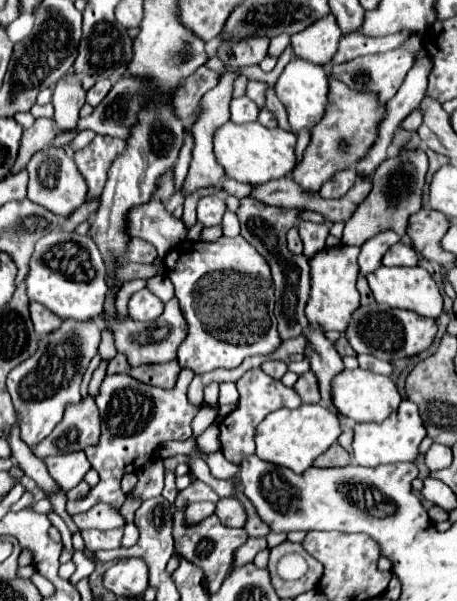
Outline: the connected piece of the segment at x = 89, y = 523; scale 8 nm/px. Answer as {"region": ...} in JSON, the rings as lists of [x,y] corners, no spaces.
{"region":[[[97,504],[93,506],[89,512],[85,514],[75,514],[71,516],[73,522],[77,524],[77,528],[99,528],[99,530],[111,530],[117,526],[123,526],[123,518],[119,514],[119,510],[107,506],[107,504]]]}

